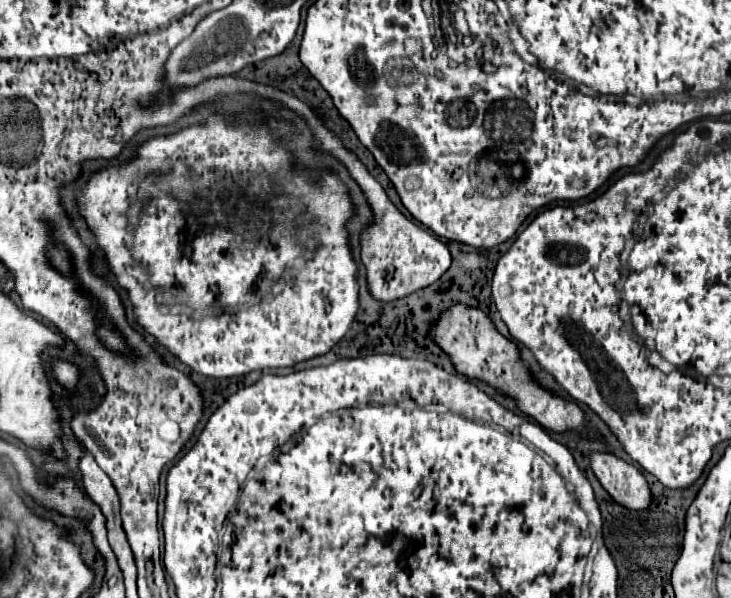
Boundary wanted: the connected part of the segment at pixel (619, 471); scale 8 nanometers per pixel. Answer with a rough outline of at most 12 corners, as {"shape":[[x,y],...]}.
{"shape":[[612,453],[590,467],[616,503],[640,511],[652,501],[644,475]]}

